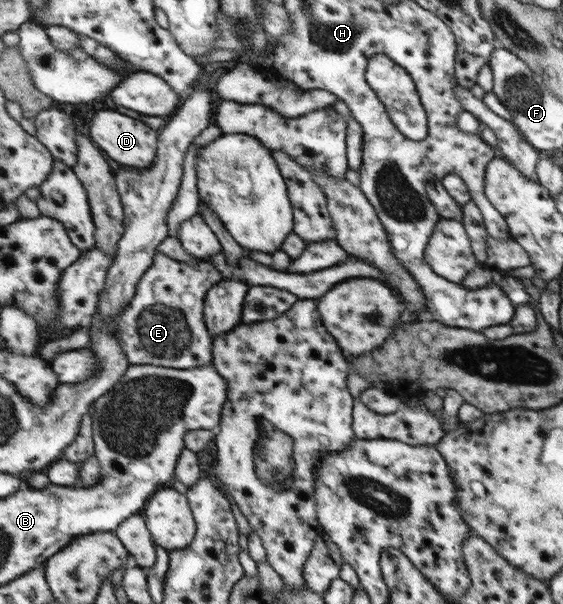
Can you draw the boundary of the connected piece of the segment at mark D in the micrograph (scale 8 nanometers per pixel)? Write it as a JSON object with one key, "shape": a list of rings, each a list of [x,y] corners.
{"shape":[[[110,108],[106,110],[97,109],[96,118],[91,121],[89,129],[91,137],[102,146],[112,158],[124,166],[134,166],[136,168],[148,168],[154,162],[156,156],[156,130],[148,128],[144,122],[134,120],[128,115],[114,112]]]}

